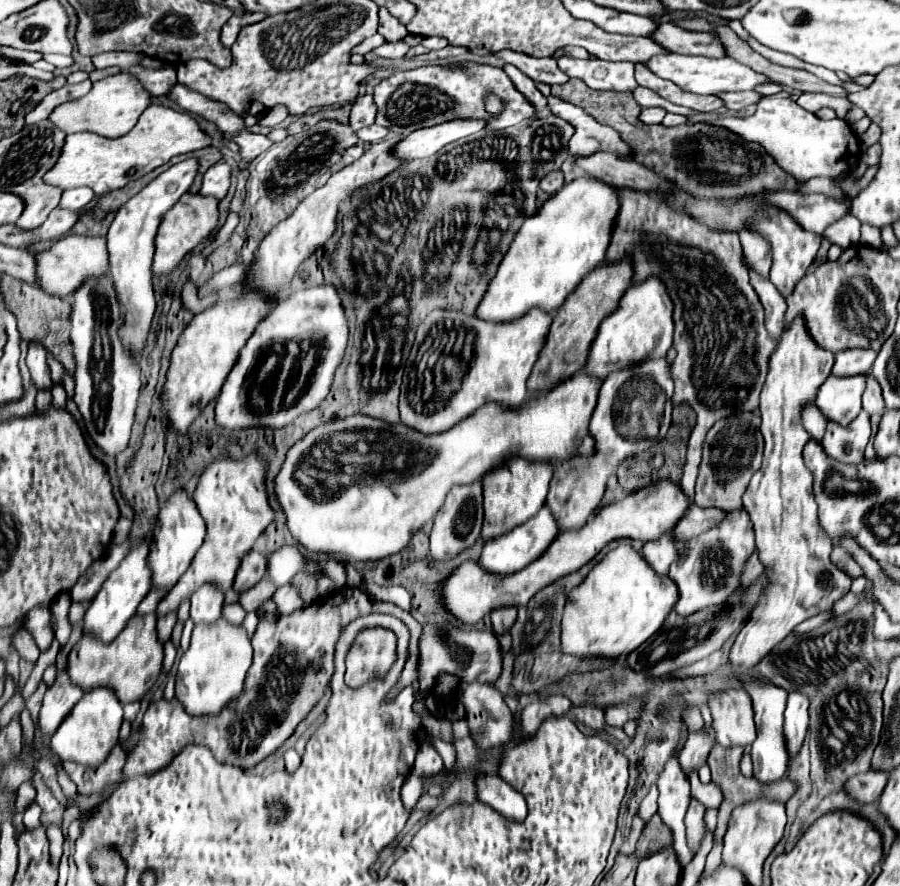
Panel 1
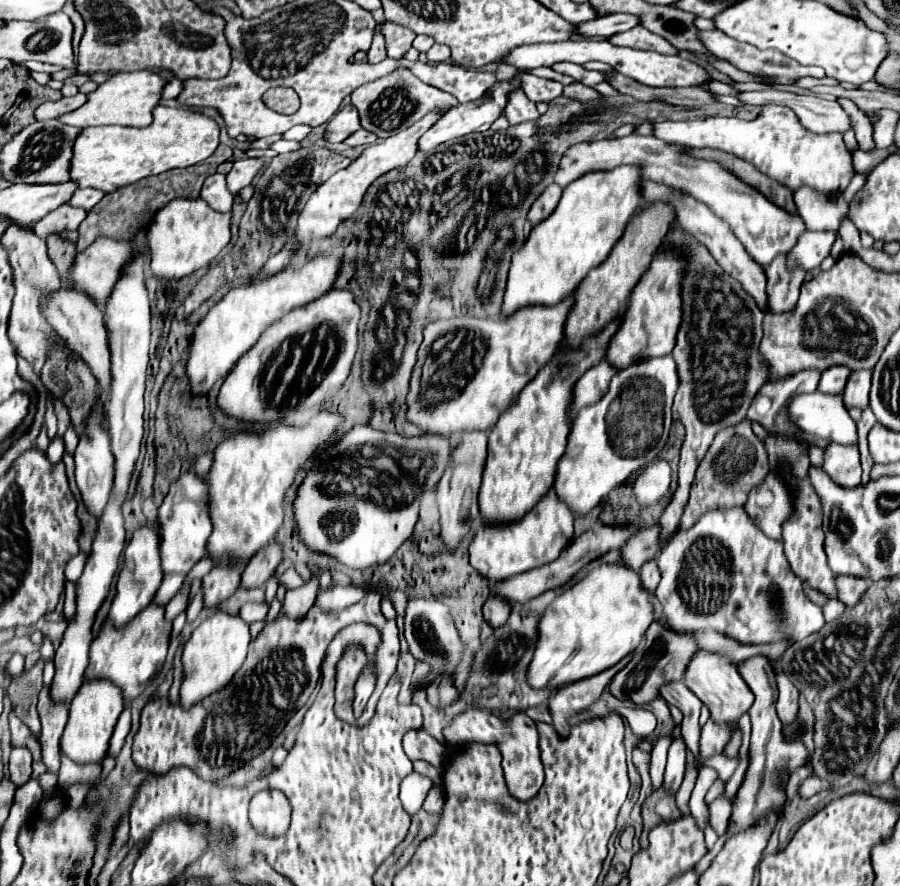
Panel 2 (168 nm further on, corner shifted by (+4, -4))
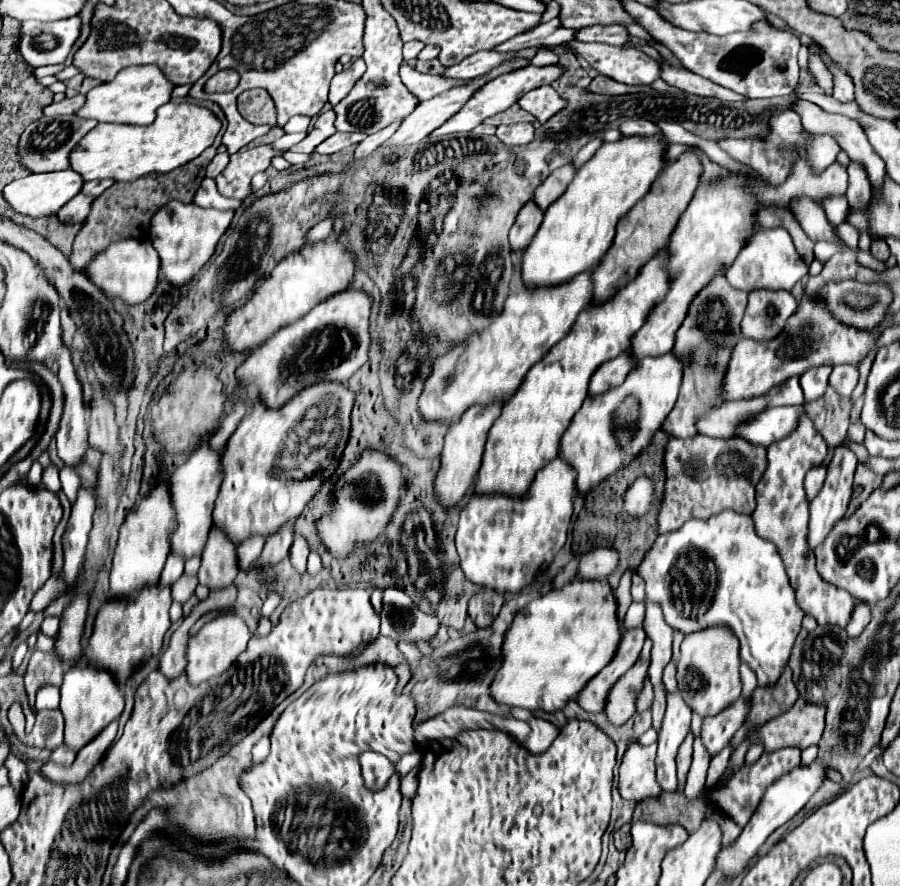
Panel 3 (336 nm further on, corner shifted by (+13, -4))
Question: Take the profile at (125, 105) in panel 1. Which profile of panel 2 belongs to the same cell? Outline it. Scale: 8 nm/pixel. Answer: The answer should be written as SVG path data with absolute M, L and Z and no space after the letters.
M134 71L110 77L106 83L98 85L94 93L88 95L88 103L78 111L62 115L62 123L74 127L92 125L126 125L126 127L148 127L152 123L152 111L162 97L162 89L168 81L152 71Z

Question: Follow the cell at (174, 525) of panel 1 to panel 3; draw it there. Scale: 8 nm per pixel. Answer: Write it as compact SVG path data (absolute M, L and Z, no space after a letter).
M203 443L193 455L189 457L187 463L177 467L173 475L169 477L169 495L171 495L171 505L177 517L177 529L171 535L171 553L177 551L183 559L191 559L195 555L201 555L205 547L205 539L211 531L211 513L213 505L221 487L221 473L219 473L219 451L211 451L207 443Z

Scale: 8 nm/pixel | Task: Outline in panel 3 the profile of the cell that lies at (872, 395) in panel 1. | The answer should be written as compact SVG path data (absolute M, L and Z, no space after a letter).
M841 365L841 367L833 367L833 373L829 377L829 385L841 395L841 397L849 397L855 389L859 381L859 371L857 367L849 367L849 365Z

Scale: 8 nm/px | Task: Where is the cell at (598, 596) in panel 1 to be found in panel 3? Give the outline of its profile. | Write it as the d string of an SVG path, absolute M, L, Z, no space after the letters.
M575 579L561 589L553 589L521 609L507 629L503 641L503 665L491 683L491 695L497 703L507 707L523 707L529 711L559 711L585 687L589 679L593 679L611 663L621 643L621 635L623 629L617 617L615 591L607 581Z

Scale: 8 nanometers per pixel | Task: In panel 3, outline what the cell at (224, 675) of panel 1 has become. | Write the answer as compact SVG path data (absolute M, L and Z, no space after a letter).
M237 613L217 615L215 619L207 621L193 637L189 637L189 643L185 649L185 659L187 659L185 677L189 679L191 685L197 685L197 683L203 683L205 679L211 679L213 675L221 675L245 651L249 639L251 639L251 633L245 621L241 619L241 615Z

